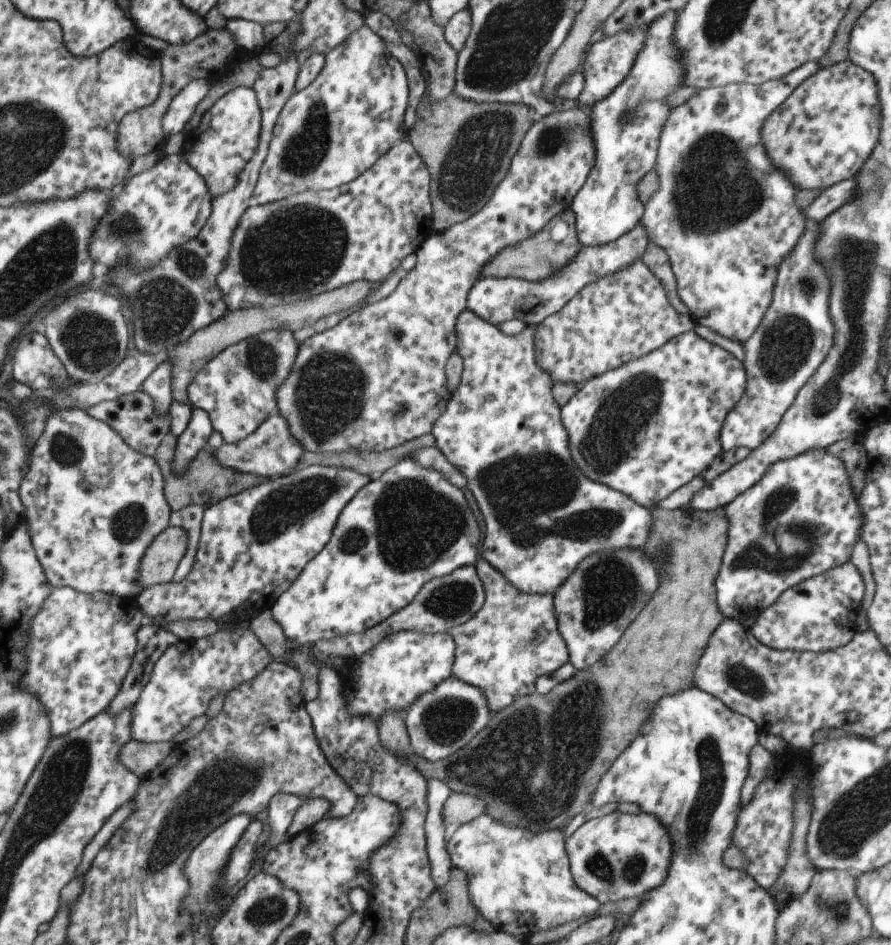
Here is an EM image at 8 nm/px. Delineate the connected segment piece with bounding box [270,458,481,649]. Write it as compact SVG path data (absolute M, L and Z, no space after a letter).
M407 458L398 462L398 464L394 464L392 468L388 468L379 478L372 479L372 482L368 482L368 484L346 504L346 507L338 518L338 522L328 544L326 544L316 556L312 556L310 563L304 566L304 570L298 574L298 578L292 582L292 586L279 597L270 610L273 613L274 620L282 626L282 631L291 647L297 649L304 649L304 644L310 647L316 644L316 642L320 642L320 640L330 640L336 638L336 636L347 636L351 633L364 632L364 630L373 628L376 624L380 624L380 622L383 622L386 618L392 616L392 614L399 612L408 606L408 604L411 604L416 594L420 591L420 588L424 587L424 584L427 584L430 580L450 575L458 568L467 565L475 566L478 561L480 533L478 522L476 522L476 518L474 518L462 490L450 484L450 482L448 482L442 474L436 472L436 470L432 470L432 468L422 468L418 462Z

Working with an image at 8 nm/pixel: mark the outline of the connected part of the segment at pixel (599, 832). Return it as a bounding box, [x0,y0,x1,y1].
[565,811,672,905]

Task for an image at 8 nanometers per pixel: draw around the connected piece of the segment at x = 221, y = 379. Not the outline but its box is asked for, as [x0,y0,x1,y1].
[188,328,300,444]

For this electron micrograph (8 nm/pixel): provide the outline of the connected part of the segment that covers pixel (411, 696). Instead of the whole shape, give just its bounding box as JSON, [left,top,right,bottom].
[340,629,456,725]

